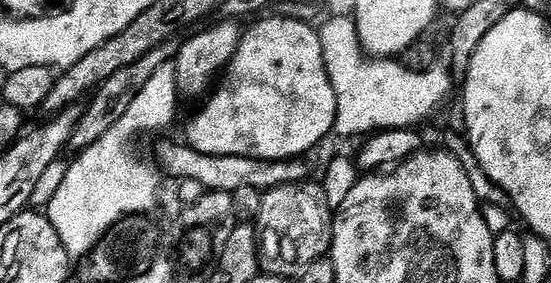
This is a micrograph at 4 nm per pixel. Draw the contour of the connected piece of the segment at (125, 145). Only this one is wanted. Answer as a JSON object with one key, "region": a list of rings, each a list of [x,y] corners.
{"region":[[[147,100],[133,103],[121,123],[113,127],[110,138],[90,150],[87,165],[68,164],[64,183],[45,208],[45,216],[53,223],[57,235],[61,235],[61,243],[65,243],[65,251],[72,259],[94,253],[119,222],[127,217],[150,214],[150,209],[159,201],[160,170],[135,158],[131,140],[142,133],[159,133],[169,128],[175,117],[175,105],[171,101]]]}

